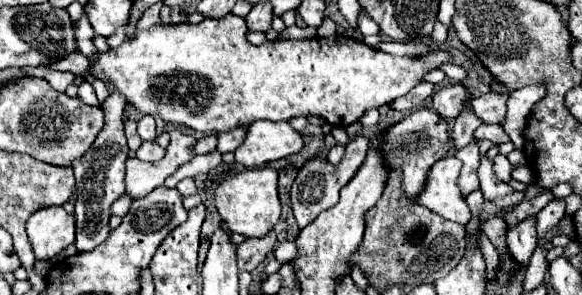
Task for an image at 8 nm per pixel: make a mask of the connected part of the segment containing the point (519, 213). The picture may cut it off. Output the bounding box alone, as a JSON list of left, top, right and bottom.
[505,191,553,229]

